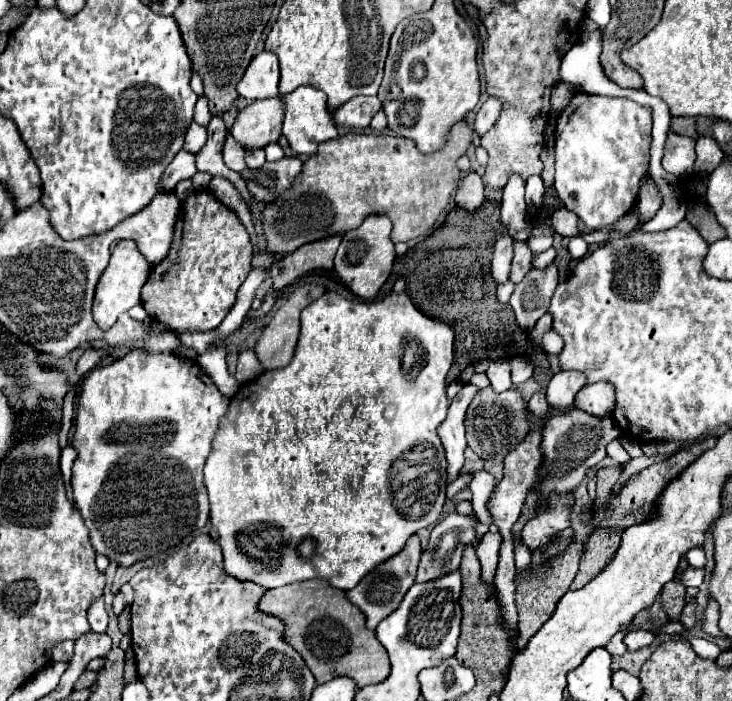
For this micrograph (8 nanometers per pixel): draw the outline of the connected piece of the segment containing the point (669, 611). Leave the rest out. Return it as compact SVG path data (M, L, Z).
M668 582L661 591L662 606L670 621L679 621L686 604L686 588L683 584Z

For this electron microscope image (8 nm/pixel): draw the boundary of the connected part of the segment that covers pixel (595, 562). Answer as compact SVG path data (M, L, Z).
M596 528L588 536L584 544L584 554L580 558L580 570L574 582L570 584L570 590L582 588L608 566L608 562L612 560L620 546L620 538L622 538L620 528Z

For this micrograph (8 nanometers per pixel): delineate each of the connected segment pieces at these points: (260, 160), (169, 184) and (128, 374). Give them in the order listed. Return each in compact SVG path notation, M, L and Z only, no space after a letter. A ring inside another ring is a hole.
M246 150L246 164L248 164L248 168L260 168L264 162L266 162L266 158L264 158L264 150Z
M180 150L176 154L176 158L172 160L172 164L168 164L168 168L164 170L162 178L160 178L160 190L164 194L172 194L176 184L186 180L186 178L192 178L196 174L196 164L194 164L196 156L186 152L186 150Z
M132 350L124 358L118 358L110 366L94 368L80 386L80 396L76 404L76 432L72 438L72 444L78 450L78 458L74 460L72 468L72 492L74 492L74 504L84 516L84 522L90 528L90 540L92 548L98 554L104 554L108 560L120 564L120 566L132 566L140 560L146 560L150 556L156 556L160 552L166 552L180 544L186 536L190 536L194 530L204 528L208 522L208 494L204 488L204 476L202 468L204 462L212 450L212 438L218 428L220 418L226 414L230 400L220 394L220 390L214 386L210 376L198 366L198 362L190 358L182 358L172 352L146 352L146 350Z

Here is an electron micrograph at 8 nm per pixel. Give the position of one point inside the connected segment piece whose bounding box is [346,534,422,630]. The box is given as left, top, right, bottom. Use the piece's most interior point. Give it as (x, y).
(379, 593)

